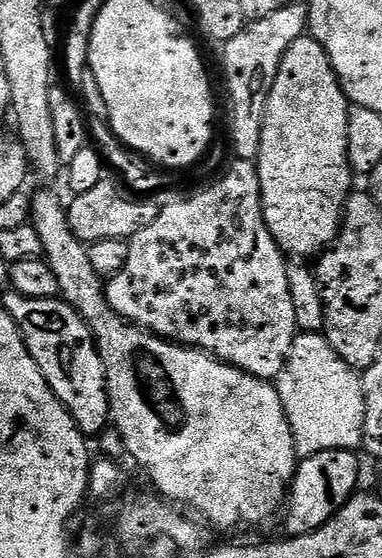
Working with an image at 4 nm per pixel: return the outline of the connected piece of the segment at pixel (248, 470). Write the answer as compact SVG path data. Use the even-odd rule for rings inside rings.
M37 192L31 196L31 223L33 229L39 234L43 259L49 265L51 274L55 276L55 282L59 284L60 299L70 304L83 317L86 324L89 325L90 332L93 333L97 353L100 354L105 367L105 390L109 393L109 414L112 427L117 427L117 432L121 435L121 440L125 443L130 458L149 475L150 482L162 492L160 495L174 505L186 504L187 507L194 508L202 516L200 519L206 525L208 525L207 523L214 524L217 528L237 528L240 524L246 524L247 527L253 528L256 524L267 523L276 512L278 515L287 499L289 485L293 482L293 473L297 470L299 457L293 446L291 428L285 418L283 404L276 387L270 381L255 378L251 374L239 370L233 364L214 360L212 356L202 352L199 348L186 348L184 344L175 344L172 340L163 339L162 336L154 336L153 333L146 332L144 328L138 328L137 325L130 324L119 314L115 314L115 310L111 310L105 297L102 277L97 275L95 266L91 266L88 247L82 244L81 239L69 229L69 214L66 205L57 201L55 193Z

